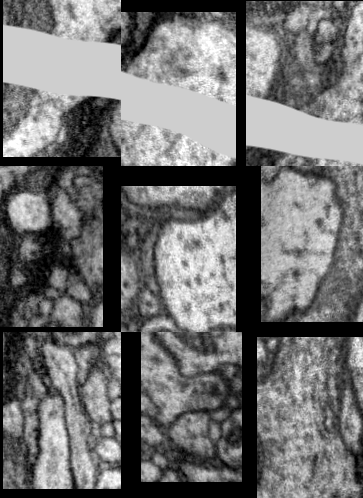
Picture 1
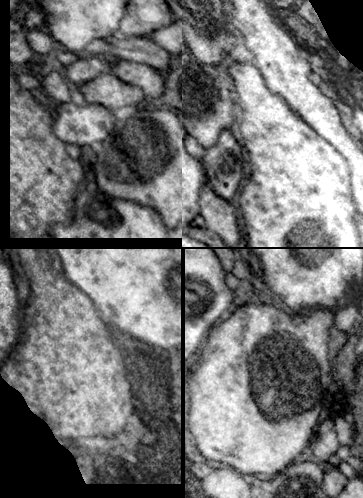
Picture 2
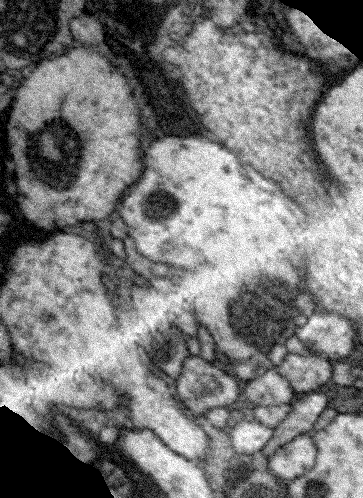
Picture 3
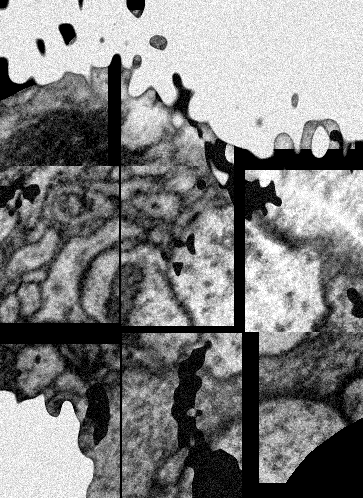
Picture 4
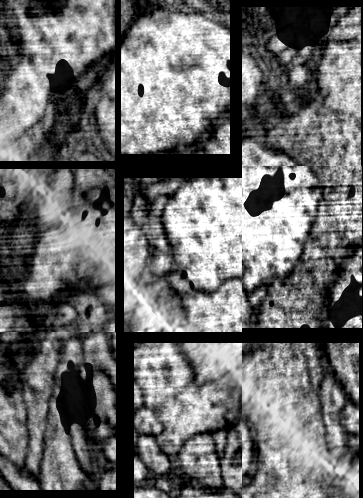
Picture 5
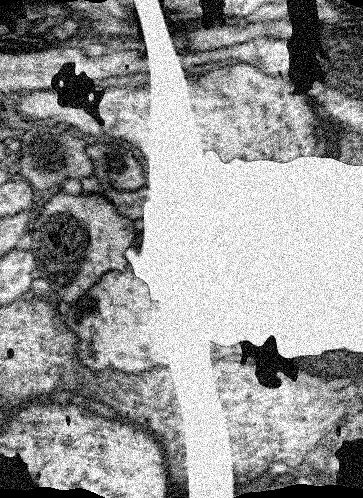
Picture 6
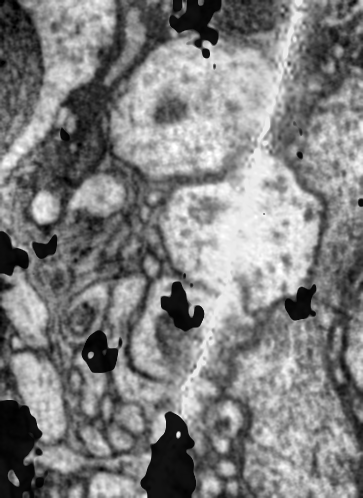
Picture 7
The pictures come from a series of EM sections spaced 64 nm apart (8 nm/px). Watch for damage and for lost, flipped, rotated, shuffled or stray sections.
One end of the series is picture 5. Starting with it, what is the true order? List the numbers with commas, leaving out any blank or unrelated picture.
5, 1, 4, 7, 3, 6, 2

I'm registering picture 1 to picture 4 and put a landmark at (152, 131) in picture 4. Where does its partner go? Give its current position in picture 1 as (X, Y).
(36, 205)

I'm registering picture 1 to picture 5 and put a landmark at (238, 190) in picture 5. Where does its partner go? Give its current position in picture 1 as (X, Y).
(228, 235)

